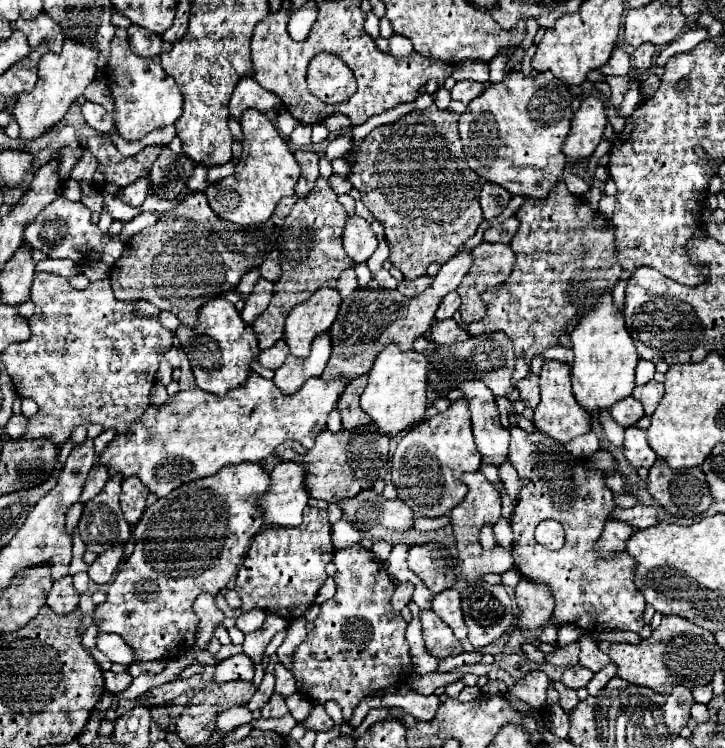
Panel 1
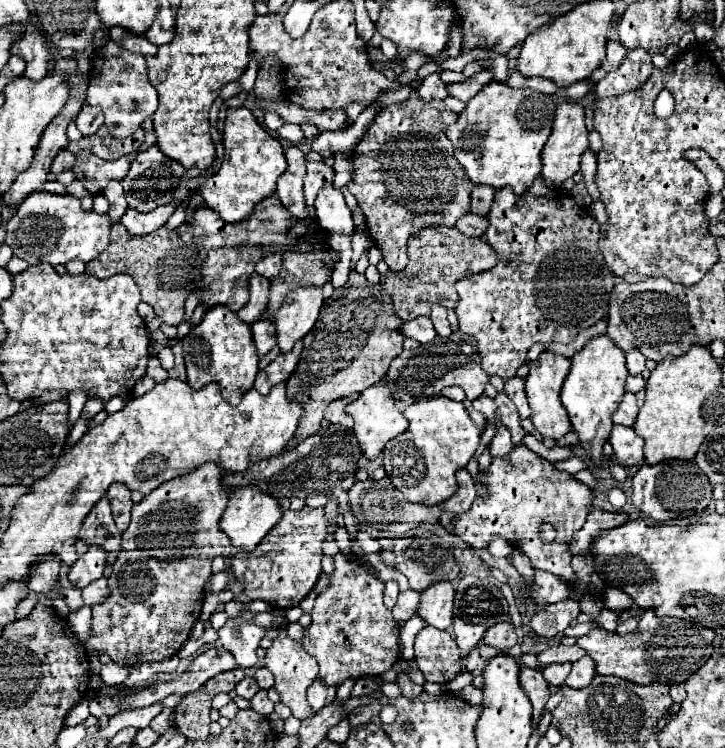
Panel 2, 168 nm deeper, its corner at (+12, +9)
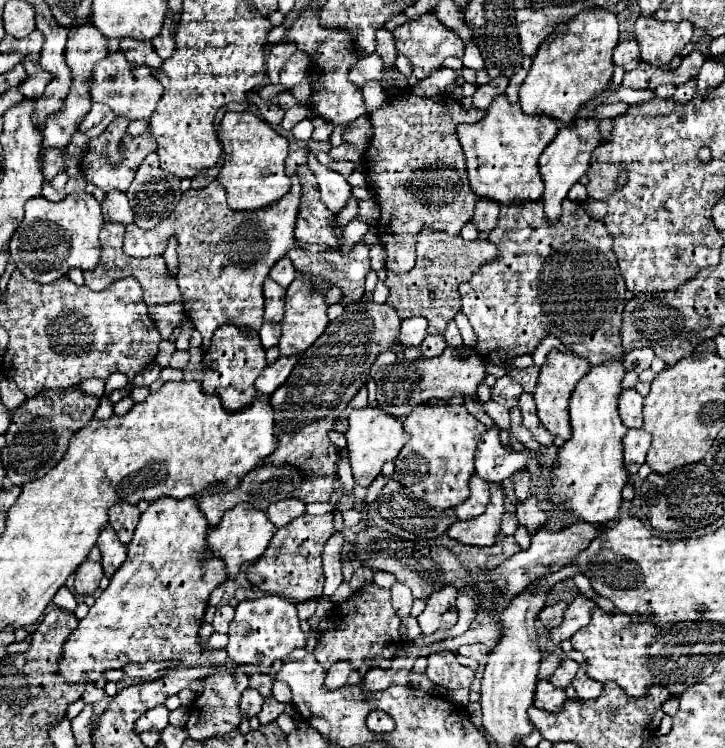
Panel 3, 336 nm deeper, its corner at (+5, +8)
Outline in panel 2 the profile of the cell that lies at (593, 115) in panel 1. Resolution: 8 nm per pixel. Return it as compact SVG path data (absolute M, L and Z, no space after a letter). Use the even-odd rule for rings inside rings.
M564 101L558 105L556 117L554 117L554 129L552 135L546 141L546 147L542 149L542 179L548 187L558 187L566 179L570 179L580 169L580 155L588 149L588 129L584 123L584 107L574 101Z

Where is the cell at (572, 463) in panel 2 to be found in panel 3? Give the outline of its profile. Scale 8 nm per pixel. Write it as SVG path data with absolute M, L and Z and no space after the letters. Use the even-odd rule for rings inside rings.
M493 424L479 442L475 468L481 478L487 482L501 482L503 478L515 474L527 466L527 458L539 460L535 452L509 452L497 446L497 424Z

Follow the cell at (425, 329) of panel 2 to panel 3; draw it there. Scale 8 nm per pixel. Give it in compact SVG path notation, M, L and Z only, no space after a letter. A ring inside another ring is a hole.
M407 318L401 322L399 344L401 346L419 346L427 334L427 320L423 318Z

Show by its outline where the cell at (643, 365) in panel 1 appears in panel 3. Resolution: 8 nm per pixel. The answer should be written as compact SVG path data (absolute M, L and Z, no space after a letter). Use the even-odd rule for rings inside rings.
M639 348L639 350L633 350L633 352L627 352L623 356L623 366L627 370L633 370L633 372L643 372L651 366L651 360L655 358L655 354L651 352L651 348Z

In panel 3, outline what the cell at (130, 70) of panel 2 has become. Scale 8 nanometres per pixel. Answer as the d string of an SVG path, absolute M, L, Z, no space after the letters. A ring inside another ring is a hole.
M111 52L101 62L95 64L93 70L93 84L91 84L91 100L107 104L115 116L127 116L129 120L149 120L149 116L155 112L157 102L163 96L163 86L149 68L131 68L127 64L123 52Z

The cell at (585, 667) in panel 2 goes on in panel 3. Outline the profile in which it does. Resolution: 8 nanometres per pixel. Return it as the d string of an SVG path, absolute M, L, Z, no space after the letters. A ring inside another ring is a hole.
M585 662L579 666L579 672L577 672L577 676L575 676L575 680L573 680L571 686L575 688L577 696L583 698L583 700L595 698L595 696L599 696L599 692L603 690L603 684L599 684L599 682L587 678L587 674L585 674Z

